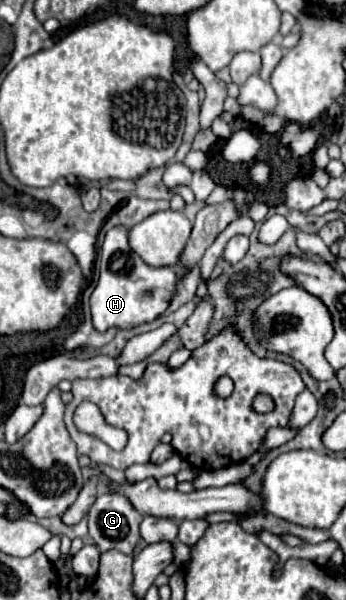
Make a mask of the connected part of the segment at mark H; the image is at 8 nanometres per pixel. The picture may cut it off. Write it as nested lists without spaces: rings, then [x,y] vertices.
[[[123,225],[107,231],[101,245],[101,269],[97,287],[91,293],[91,317],[97,331],[117,329],[135,329],[143,323],[155,321],[161,313],[167,311],[171,299],[177,291],[177,275],[171,267],[147,267],[143,259],[129,247],[129,229]]]

